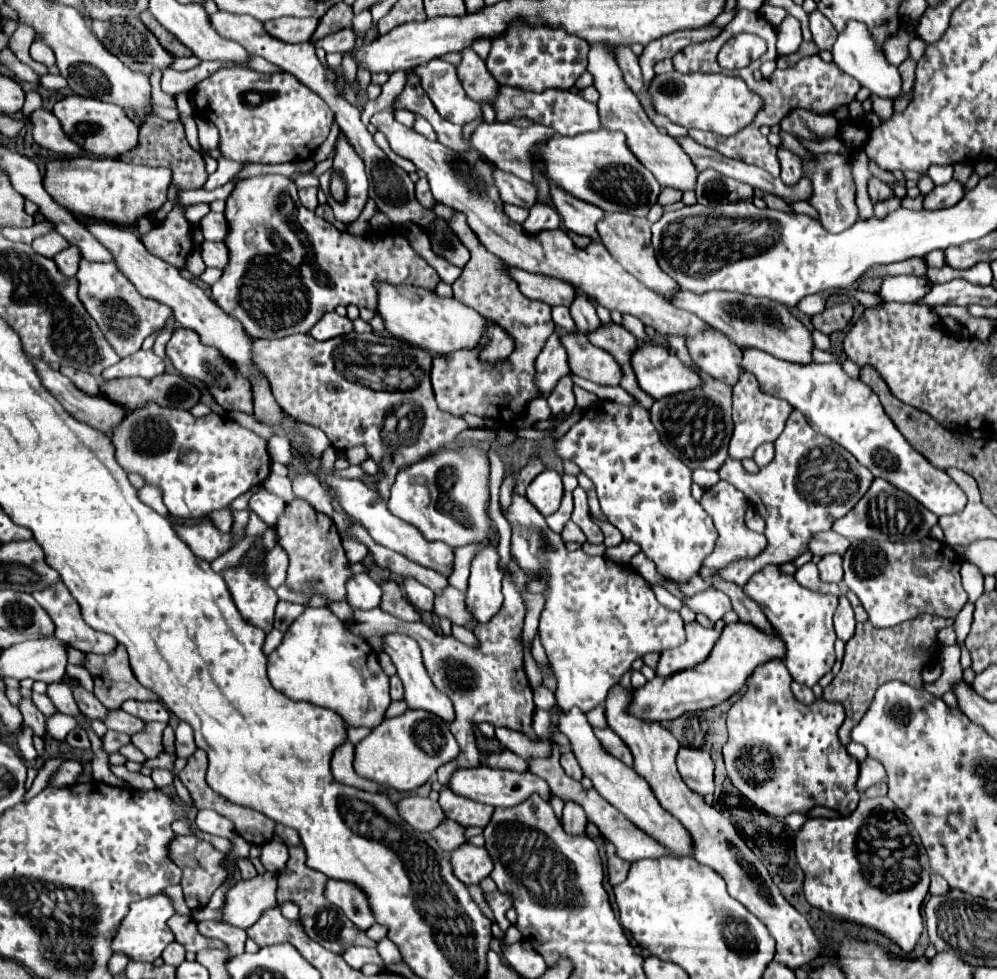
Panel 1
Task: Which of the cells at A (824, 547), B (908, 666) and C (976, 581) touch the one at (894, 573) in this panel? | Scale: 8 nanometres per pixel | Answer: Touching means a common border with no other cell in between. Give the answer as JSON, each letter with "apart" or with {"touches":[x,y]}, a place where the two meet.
{"A":{"touches":[847,548]},"B":{"touches":[909,619]},"C":{"touches":[961,582]}}

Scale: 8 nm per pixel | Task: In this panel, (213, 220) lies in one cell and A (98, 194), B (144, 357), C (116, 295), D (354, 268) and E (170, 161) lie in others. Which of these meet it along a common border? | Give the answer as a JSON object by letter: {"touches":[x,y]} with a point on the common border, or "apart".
{"A":"apart","B":"apart","C":"apart","D":{"touches":[228,226]},"E":"apart"}

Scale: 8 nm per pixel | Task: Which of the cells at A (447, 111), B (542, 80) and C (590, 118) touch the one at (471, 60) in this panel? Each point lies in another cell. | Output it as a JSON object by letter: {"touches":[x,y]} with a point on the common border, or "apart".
{"A":{"touches":[463,87]},"B":{"touches":[490,72]},"C":{"touches":[496,94]}}

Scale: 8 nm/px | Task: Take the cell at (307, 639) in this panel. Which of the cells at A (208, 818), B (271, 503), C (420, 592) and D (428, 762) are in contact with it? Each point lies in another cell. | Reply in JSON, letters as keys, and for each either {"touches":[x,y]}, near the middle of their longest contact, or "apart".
{"A":"apart","B":"apart","C":"apart","D":{"touches":[377,725]}}

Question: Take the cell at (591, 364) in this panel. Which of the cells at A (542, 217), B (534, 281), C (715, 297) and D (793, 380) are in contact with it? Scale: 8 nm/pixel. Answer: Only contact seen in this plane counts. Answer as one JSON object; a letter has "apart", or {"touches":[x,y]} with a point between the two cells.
{"A":"apart","B":"apart","C":"apart","D":"apart"}

